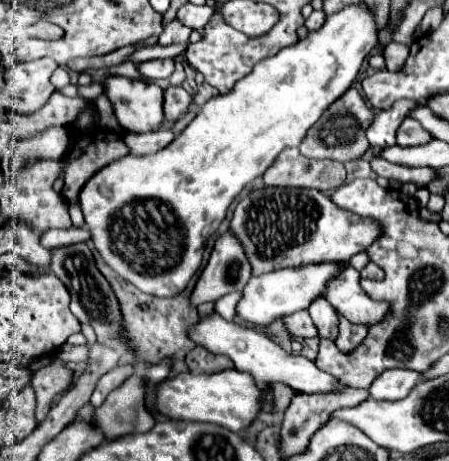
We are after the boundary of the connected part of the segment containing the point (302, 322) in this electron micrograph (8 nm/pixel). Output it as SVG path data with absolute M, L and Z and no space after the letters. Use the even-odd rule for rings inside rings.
M306 310L284 316L282 320L286 322L286 328L288 328L288 332L292 336L302 336L302 338L316 336L316 326L314 326L314 322L312 322L312 318L310 318L310 314Z

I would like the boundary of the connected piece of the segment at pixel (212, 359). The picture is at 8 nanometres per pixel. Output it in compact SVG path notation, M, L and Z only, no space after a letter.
M200 346L190 350L186 356L186 364L192 374L210 374L210 372L220 372L226 368L232 368L232 360L216 354L208 354L208 350L202 350Z

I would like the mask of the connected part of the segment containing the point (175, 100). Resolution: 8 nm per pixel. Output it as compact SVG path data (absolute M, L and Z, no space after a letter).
M168 86L164 90L164 116L170 122L176 122L182 114L186 114L192 96L182 86Z

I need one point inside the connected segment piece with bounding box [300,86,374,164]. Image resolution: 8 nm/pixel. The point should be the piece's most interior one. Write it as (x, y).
(339, 135)

